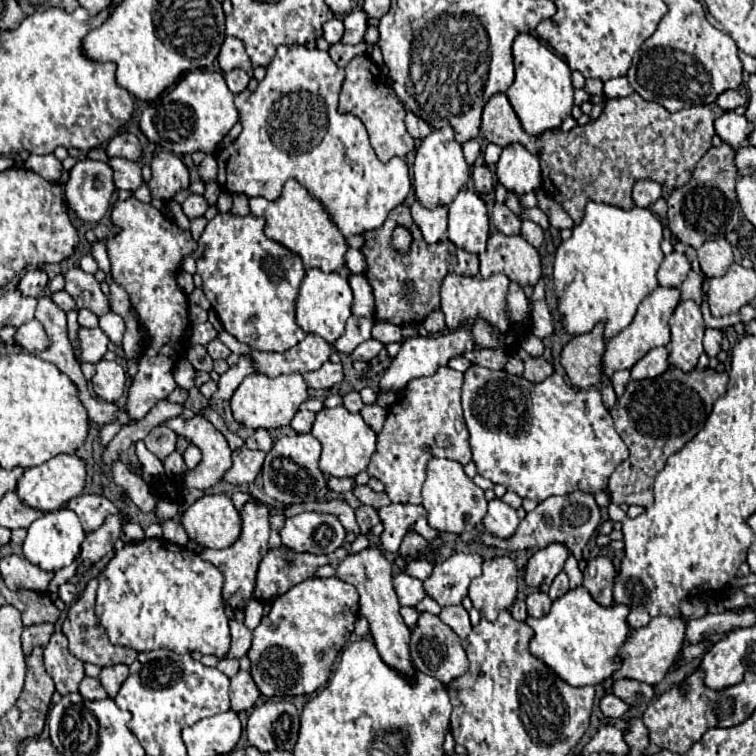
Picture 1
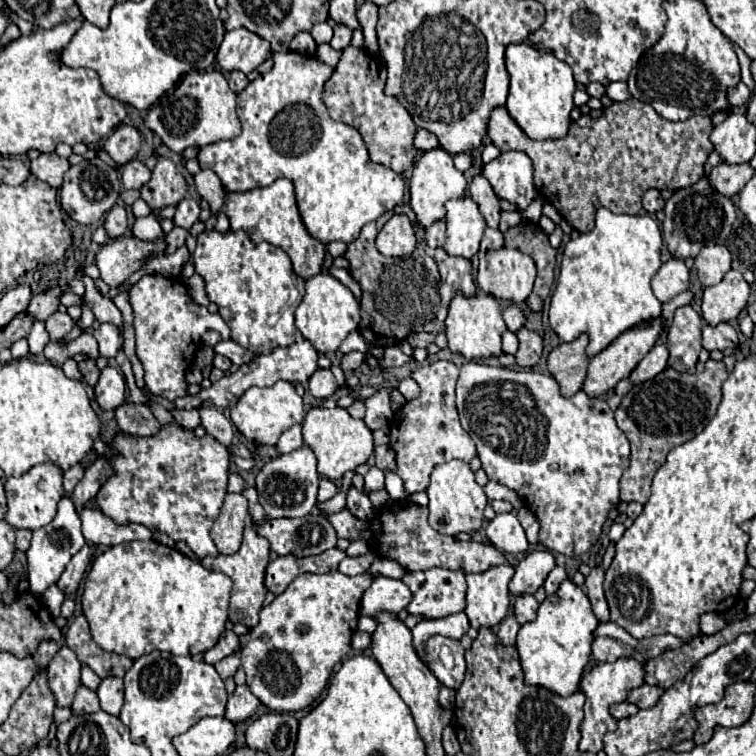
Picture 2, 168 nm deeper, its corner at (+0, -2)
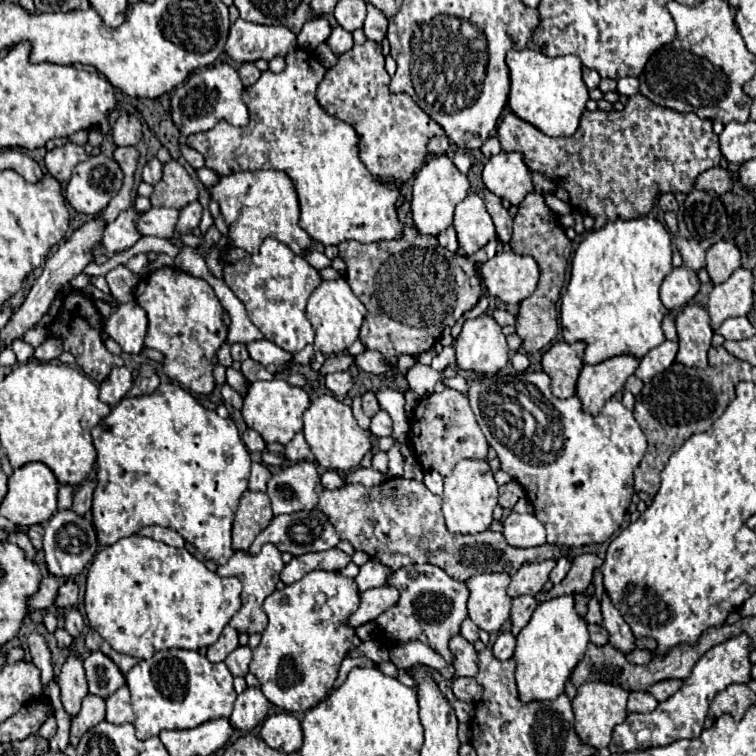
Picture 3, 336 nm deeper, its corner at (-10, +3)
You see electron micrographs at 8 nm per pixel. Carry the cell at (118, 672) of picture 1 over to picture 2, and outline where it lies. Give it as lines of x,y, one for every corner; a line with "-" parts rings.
106,677
102,679
100,687
96,689
100,707
110,715
120,715
122,701
124,701
124,681
120,677

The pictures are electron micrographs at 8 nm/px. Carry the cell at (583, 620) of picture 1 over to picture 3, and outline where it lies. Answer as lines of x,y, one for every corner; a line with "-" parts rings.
560,596
538,604
530,622
516,636
514,660
516,660
516,686
518,698
526,702
554,700
564,692
564,684
572,674
572,668
584,656
584,648
590,642
588,622
574,610
572,596

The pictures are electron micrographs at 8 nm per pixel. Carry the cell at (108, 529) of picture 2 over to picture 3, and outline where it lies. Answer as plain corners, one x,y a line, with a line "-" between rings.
146,526
146,528
142,528
138,534
140,534
140,536
154,538
154,540
160,540
160,542
164,542
164,544
168,544
168,546
176,546
176,548
182,548
182,546
186,544
184,538
182,538
178,532
174,532
174,530
170,530
170,528
162,528
162,526

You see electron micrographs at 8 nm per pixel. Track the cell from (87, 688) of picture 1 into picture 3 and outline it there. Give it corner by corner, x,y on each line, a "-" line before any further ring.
88,694
82,702
82,710
80,714
72,720
72,730
70,730
70,744
76,748
80,738
90,730
94,728
98,722
104,720
104,700
100,700
98,696
92,696

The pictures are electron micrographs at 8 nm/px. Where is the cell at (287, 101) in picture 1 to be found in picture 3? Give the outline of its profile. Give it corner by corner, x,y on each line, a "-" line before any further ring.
306,50
290,52
282,72
274,74
266,70
256,84
244,90
244,102
250,110
248,126
233,127
223,120
208,132
190,134
186,142
204,156
206,168
220,176
262,169
286,172
298,192
302,208
300,228
324,246
344,240
358,240
364,244
392,240
400,236
400,222
396,220
400,190
382,186
366,172
366,166
358,160
354,128
328,116
316,102
314,92
324,72
326,68
314,54

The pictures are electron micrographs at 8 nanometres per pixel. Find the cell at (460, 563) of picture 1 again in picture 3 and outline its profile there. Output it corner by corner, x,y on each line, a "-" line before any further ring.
410,564
410,566
404,566
400,570
392,572
388,576
388,580
386,580
386,586
396,588
400,592
400,598
398,598
398,602
394,606
390,606
388,610
384,610
374,620
374,624
378,628
376,630
378,632
376,638
380,636
378,638
380,644
384,640
384,648
390,650
392,646
400,646
400,644
406,644
410,640
420,640
420,642
428,644
434,652
438,652
448,664
452,664
454,662
454,654
450,652
448,642
450,642
452,636
456,636
460,632
460,624
466,618
466,600
468,600
468,588
466,588
466,584
464,582
458,582
458,580
452,580
442,568
436,568
434,564

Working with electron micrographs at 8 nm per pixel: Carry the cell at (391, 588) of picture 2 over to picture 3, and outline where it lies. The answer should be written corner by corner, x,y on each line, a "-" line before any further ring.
388,586
362,592
358,610
348,616
348,626
358,628
366,622
372,622
376,616
380,616
380,612
384,612
384,608
390,608
392,604
396,604
396,600
398,600
396,588
388,588

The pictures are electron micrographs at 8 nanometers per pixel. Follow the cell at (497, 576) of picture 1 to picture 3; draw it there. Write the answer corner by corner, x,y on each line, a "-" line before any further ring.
478,574
466,580
470,590
468,596
468,618
486,632
498,632
510,612
512,598
506,594
510,584
508,574

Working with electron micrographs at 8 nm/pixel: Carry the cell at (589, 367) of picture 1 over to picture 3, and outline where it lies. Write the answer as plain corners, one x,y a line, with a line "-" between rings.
556,342
542,356
542,370
552,378
550,390
556,398
570,398
576,392
576,380
580,374
584,344

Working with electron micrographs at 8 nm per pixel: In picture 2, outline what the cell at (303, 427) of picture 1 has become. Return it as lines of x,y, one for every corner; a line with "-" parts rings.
296,423
296,425
292,425
290,429
286,429
286,431
282,433
282,437
280,437
280,441
276,443
276,447
278,447
280,453
290,453
290,451
298,449
302,443
304,443
304,441
302,441
302,425

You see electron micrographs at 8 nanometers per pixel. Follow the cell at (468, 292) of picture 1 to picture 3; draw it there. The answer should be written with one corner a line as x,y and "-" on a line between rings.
478,316
462,326
456,340
458,370
494,376
508,364
508,344
492,316

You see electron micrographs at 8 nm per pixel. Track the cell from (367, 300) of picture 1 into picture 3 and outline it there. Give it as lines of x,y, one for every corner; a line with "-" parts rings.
310,248
310,250
306,250
306,260
308,260
308,264
310,266
314,266
316,270
322,270
322,268
326,268
326,266
330,266
330,262
332,260
328,260
326,256
324,256
324,252
318,252
316,248

